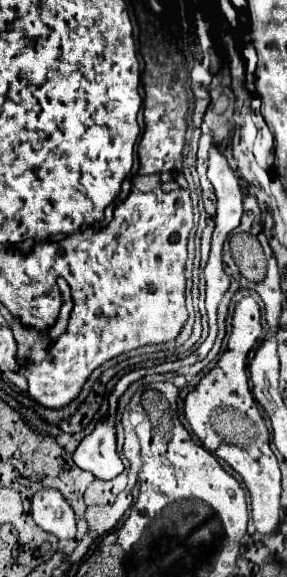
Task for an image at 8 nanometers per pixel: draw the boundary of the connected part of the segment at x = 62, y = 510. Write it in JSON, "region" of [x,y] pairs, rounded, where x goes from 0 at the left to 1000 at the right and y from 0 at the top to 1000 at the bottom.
{"region":[[[199,849],[129,853],[108,867],[108,891],[157,922],[192,925],[206,936],[261,932],[261,891]]]}

